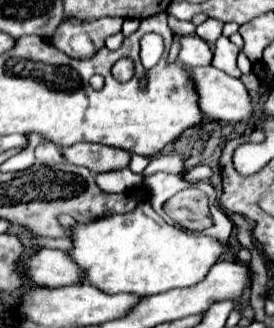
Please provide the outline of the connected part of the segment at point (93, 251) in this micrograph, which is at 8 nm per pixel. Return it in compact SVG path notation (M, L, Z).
M149 199L125 215L107 215L89 223L79 223L69 215L61 215L59 223L71 239L67 255L79 269L83 269L81 283L93 285L107 295L133 293L145 297L175 287L189 287L205 277L209 267L225 251L225 247L221 247L215 239L187 233L181 227L165 223L151 209Z

